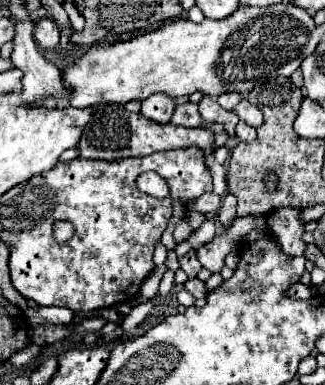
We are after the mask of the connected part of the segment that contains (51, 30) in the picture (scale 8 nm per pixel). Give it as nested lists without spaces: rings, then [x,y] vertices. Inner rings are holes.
[[[43,17],[37,25],[35,25],[35,33],[33,33],[35,41],[39,47],[43,49],[55,49],[59,45],[59,27],[53,19]]]

